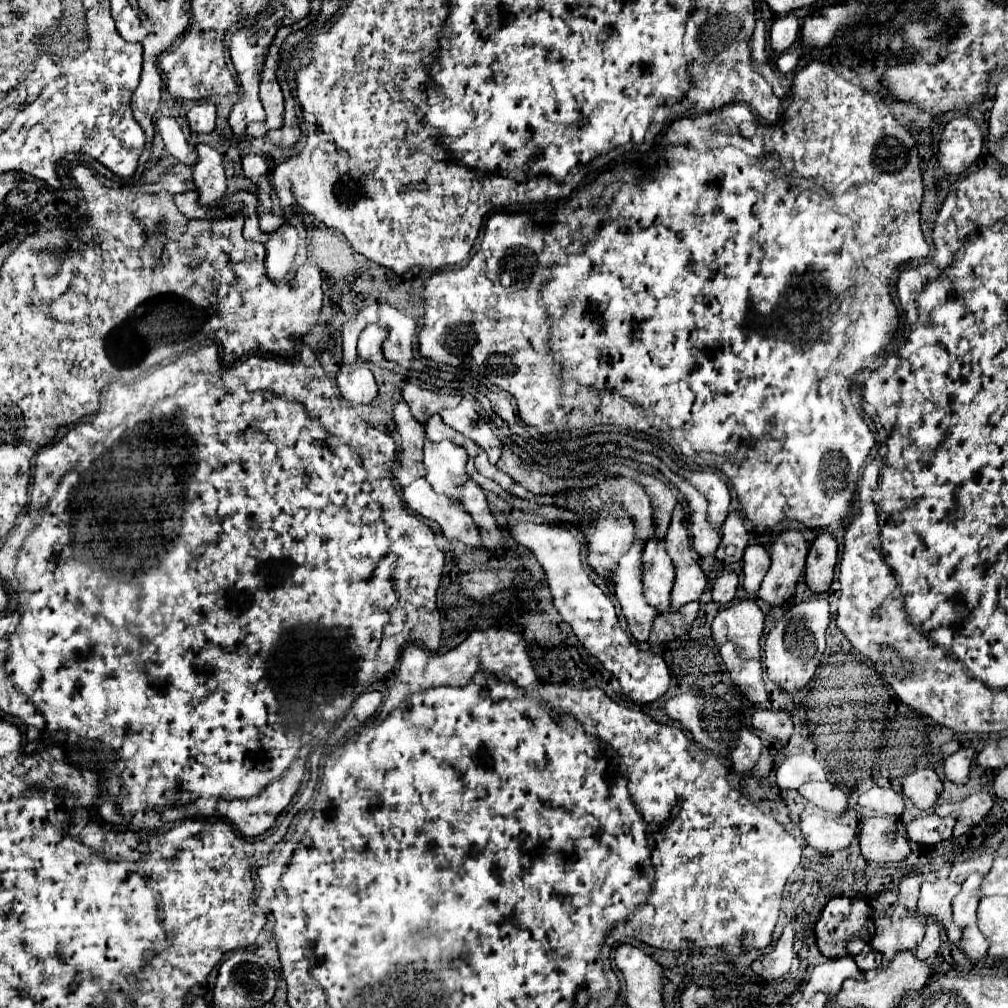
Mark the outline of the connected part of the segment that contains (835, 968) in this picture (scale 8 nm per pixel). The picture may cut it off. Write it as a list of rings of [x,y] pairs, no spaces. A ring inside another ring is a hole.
[[[842,957],[842,959],[830,959],[824,961],[822,965],[818,965],[812,975],[810,981],[806,983],[804,993],[806,995],[814,995],[818,991],[826,993],[830,999],[840,991],[842,983],[852,977],[852,979],[860,979],[864,981],[864,973],[856,967],[852,957]]]

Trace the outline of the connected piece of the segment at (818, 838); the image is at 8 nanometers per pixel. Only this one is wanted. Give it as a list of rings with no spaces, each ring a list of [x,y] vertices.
[[[822,813],[822,815],[808,815],[800,823],[802,833],[810,847],[814,847],[820,853],[832,853],[846,849],[852,839],[856,837],[856,831],[848,825],[842,825],[836,817]]]

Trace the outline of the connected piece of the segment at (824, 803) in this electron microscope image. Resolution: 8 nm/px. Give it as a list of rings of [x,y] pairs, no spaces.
[[[810,781],[810,783],[804,783],[800,789],[798,789],[800,795],[804,795],[808,801],[812,801],[814,805],[826,809],[826,811],[832,811],[836,815],[842,815],[846,809],[848,809],[848,799],[846,799],[846,793],[840,791],[834,783],[830,781]]]

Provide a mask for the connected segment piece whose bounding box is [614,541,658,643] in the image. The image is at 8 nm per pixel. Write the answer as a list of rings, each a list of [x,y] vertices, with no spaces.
[[[634,541],[632,549],[620,559],[618,569],[614,573],[614,587],[616,597],[622,605],[622,615],[628,621],[628,629],[638,643],[648,641],[652,631],[652,623],[656,619],[656,609],[650,607],[642,593],[642,571],[640,571],[640,557],[642,557],[642,543]]]

